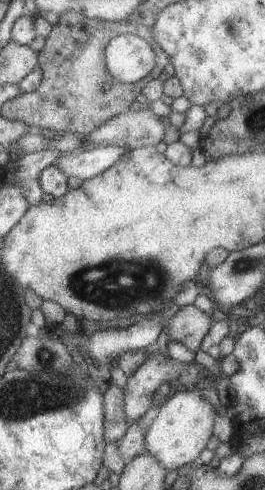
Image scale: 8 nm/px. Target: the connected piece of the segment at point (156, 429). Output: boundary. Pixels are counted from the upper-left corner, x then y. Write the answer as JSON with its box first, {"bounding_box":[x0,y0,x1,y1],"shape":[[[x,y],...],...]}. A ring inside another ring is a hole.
{"bounding_box":[144,388,215,473],"shape":[[[193,388],[174,392],[169,399],[161,403],[153,414],[144,437],[145,452],[149,452],[165,469],[166,473],[186,463],[198,461],[198,455],[205,449],[207,439],[211,437],[215,409]]]}

